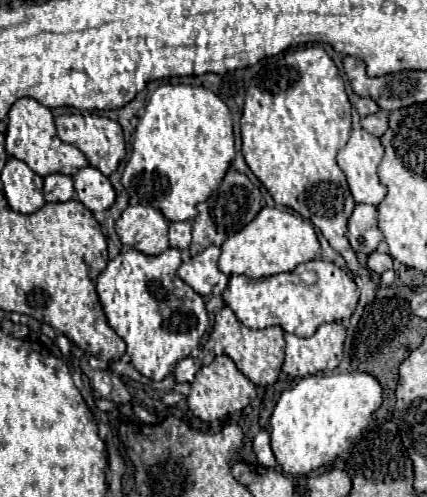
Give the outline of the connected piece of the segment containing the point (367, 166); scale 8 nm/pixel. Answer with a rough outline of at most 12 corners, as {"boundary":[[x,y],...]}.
{"boundary":[[353,129],[337,153],[355,203],[379,205],[377,177],[383,147]]}

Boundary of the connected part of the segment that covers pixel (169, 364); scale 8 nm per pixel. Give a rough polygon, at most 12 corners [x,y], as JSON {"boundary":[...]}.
{"boundary":[[129,249],[97,279],[133,367],[161,381],[199,347],[201,295],[179,249]]}

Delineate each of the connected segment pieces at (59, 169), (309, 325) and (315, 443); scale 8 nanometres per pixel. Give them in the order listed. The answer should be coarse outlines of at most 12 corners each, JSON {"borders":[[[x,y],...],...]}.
{"borders":[[[35,99],[9,111],[5,149],[37,175],[75,175],[87,157]],[[313,259],[229,277],[221,297],[249,329],[311,337],[351,317],[353,277]],[[303,377],[271,415],[283,473],[331,463],[381,405],[375,377]]]}

